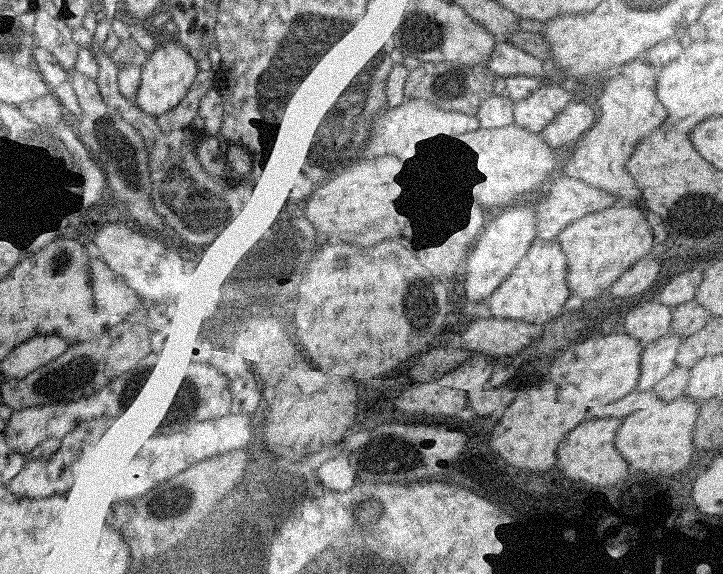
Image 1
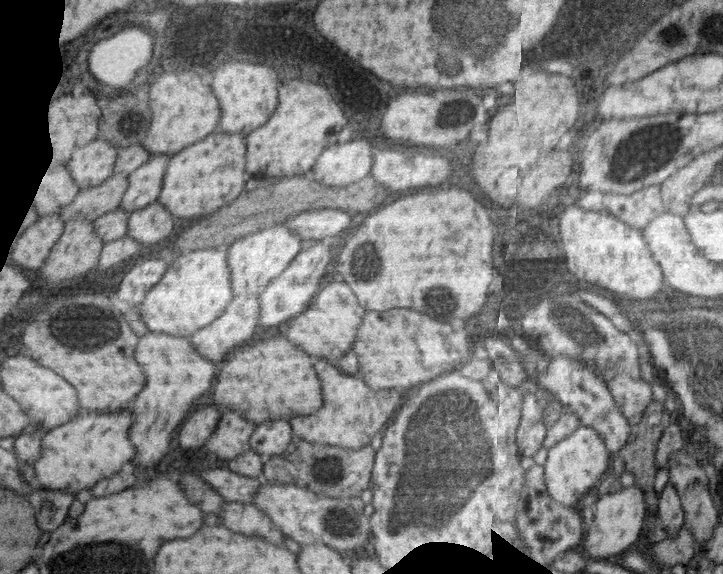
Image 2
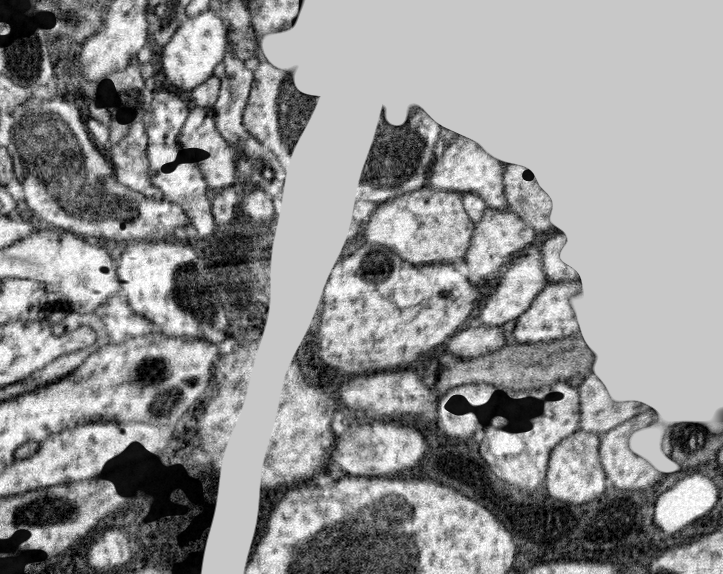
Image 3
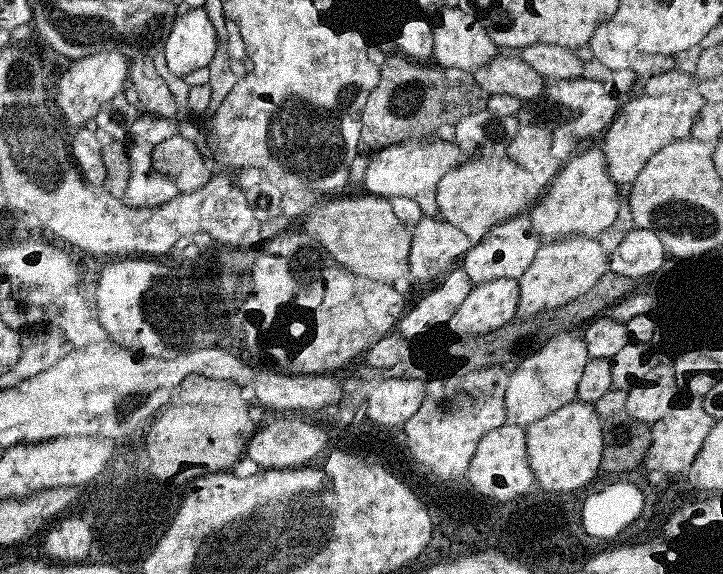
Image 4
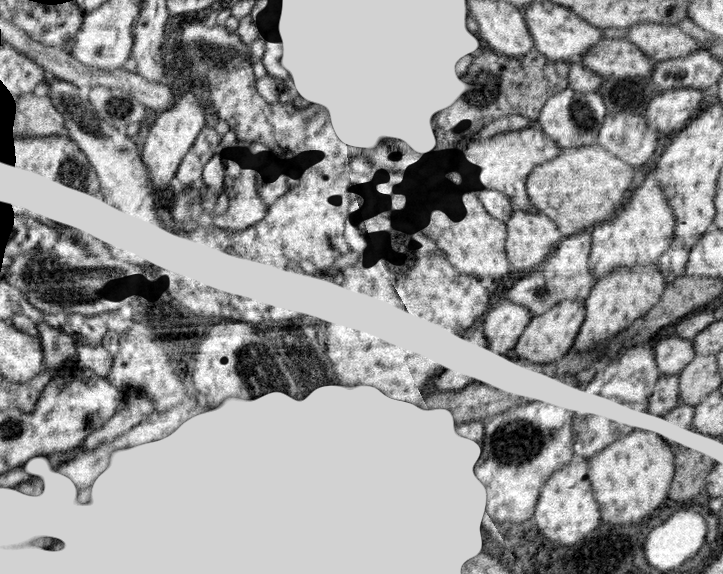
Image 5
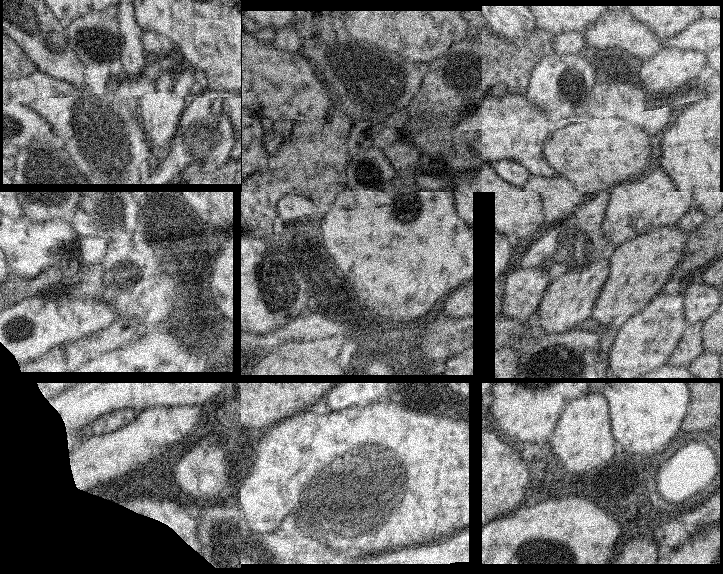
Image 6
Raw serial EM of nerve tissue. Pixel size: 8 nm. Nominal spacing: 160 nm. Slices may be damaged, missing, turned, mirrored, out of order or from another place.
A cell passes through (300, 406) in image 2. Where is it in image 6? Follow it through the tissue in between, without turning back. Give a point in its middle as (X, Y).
(604, 151)

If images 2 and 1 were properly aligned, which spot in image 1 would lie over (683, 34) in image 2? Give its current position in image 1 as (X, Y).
(155, 517)

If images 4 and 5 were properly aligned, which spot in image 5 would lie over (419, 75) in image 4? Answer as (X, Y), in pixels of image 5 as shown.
(498, 57)

